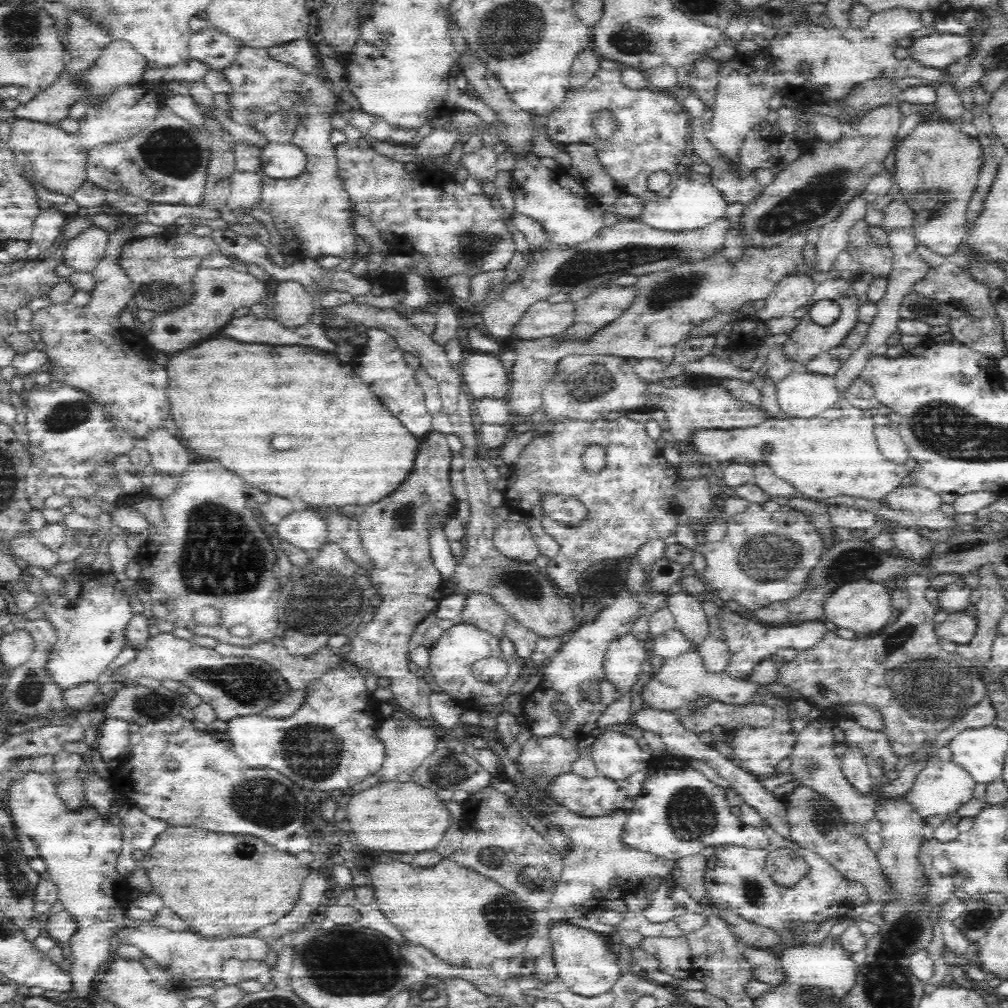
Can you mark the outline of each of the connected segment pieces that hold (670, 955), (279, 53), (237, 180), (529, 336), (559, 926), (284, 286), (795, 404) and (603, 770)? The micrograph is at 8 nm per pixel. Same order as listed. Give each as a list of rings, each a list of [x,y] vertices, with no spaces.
[[[676,936],[676,938],[646,938],[640,944],[648,954],[654,954],[660,958],[662,966],[668,966],[672,970],[690,970],[692,966],[692,948],[688,936]]]
[[[302,38],[302,40],[296,40],[296,42],[286,42],[286,44],[280,44],[280,46],[272,46],[270,56],[274,60],[292,64],[294,68],[298,68],[304,74],[318,72],[316,50],[314,50],[314,44],[308,38]]]
[[[236,172],[232,176],[232,194],[228,198],[228,206],[236,208],[260,208],[264,190],[264,174],[262,172]]]
[[[564,298],[538,300],[524,314],[522,322],[516,324],[514,334],[518,340],[542,340],[552,334],[562,334],[574,324],[574,312],[576,304]]]
[[[548,922],[546,926],[550,932],[550,940],[552,940],[552,950],[554,950],[552,956],[554,956],[554,964],[558,970],[558,978],[570,988],[570,992],[580,994],[584,998],[596,998],[614,988],[620,970],[614,962],[614,950],[608,950],[600,934],[574,926],[574,922],[572,924]]]
[[[284,280],[278,284],[270,316],[276,318],[284,328],[300,328],[310,322],[314,314],[314,300],[306,288],[296,280]]]
[[[794,370],[778,386],[782,414],[776,418],[816,418],[840,402],[836,376]]]
[[[606,730],[596,738],[592,752],[598,774],[622,784],[628,776],[648,768],[650,756],[638,746],[638,740],[622,734],[620,730]]]

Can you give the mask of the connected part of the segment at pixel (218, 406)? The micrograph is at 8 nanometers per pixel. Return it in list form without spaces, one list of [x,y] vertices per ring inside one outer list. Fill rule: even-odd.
[[[222,332],[214,338],[208,338],[204,342],[196,342],[196,346],[190,346],[188,350],[178,352],[176,356],[168,358],[166,372],[170,376],[168,382],[168,394],[172,402],[172,416],[178,422],[178,430],[182,434],[180,440],[184,440],[184,448],[192,450],[198,456],[204,456],[208,460],[218,460],[226,470],[236,472],[242,476],[250,486],[260,488],[262,492],[274,494],[274,496],[298,496],[310,506],[346,506],[346,504],[372,504],[388,494],[394,492],[394,488],[404,482],[404,478],[412,472],[412,464],[416,460],[416,452],[420,448],[420,442],[416,442],[408,430],[392,416],[380,402],[378,398],[370,392],[370,388],[360,382],[360,378],[354,374],[354,370],[348,364],[340,364],[336,352],[322,352],[316,348],[304,348],[304,346],[264,346],[264,344],[244,344],[234,338],[226,338]],[[282,436],[294,436],[294,448],[288,450],[276,450],[272,446],[274,438]]]

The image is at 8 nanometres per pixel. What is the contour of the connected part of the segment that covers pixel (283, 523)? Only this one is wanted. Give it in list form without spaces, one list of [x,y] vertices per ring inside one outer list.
[[[310,510],[290,512],[276,524],[278,538],[304,552],[316,552],[328,542],[328,524]]]

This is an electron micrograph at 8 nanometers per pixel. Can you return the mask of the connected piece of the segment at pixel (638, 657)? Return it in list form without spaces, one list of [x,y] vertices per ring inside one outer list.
[[[630,630],[610,644],[606,656],[606,680],[612,682],[612,686],[622,688],[622,696],[628,694],[628,690],[638,680],[638,674],[642,672],[644,660],[648,660],[644,640]]]

